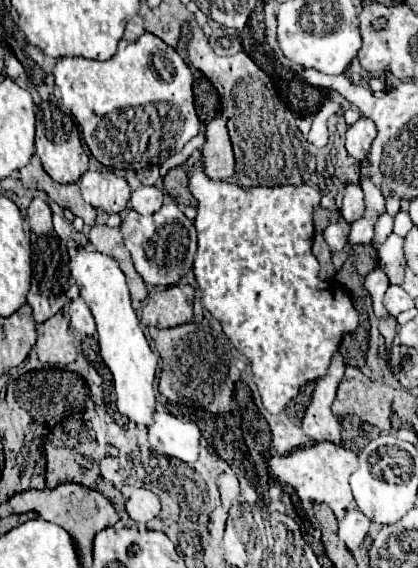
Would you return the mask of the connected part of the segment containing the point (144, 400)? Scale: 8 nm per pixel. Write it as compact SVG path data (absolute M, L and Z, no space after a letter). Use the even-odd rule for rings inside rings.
M79 246L69 260L71 280L79 286L81 298L89 306L99 334L99 352L103 362L109 366L113 374L115 394L117 394L117 410L135 420L139 426L149 426L153 422L155 412L155 390L153 378L159 364L159 356L151 350L143 330L139 328L139 320L131 306L129 288L125 282L125 274L117 266L115 258L97 250L87 250Z

